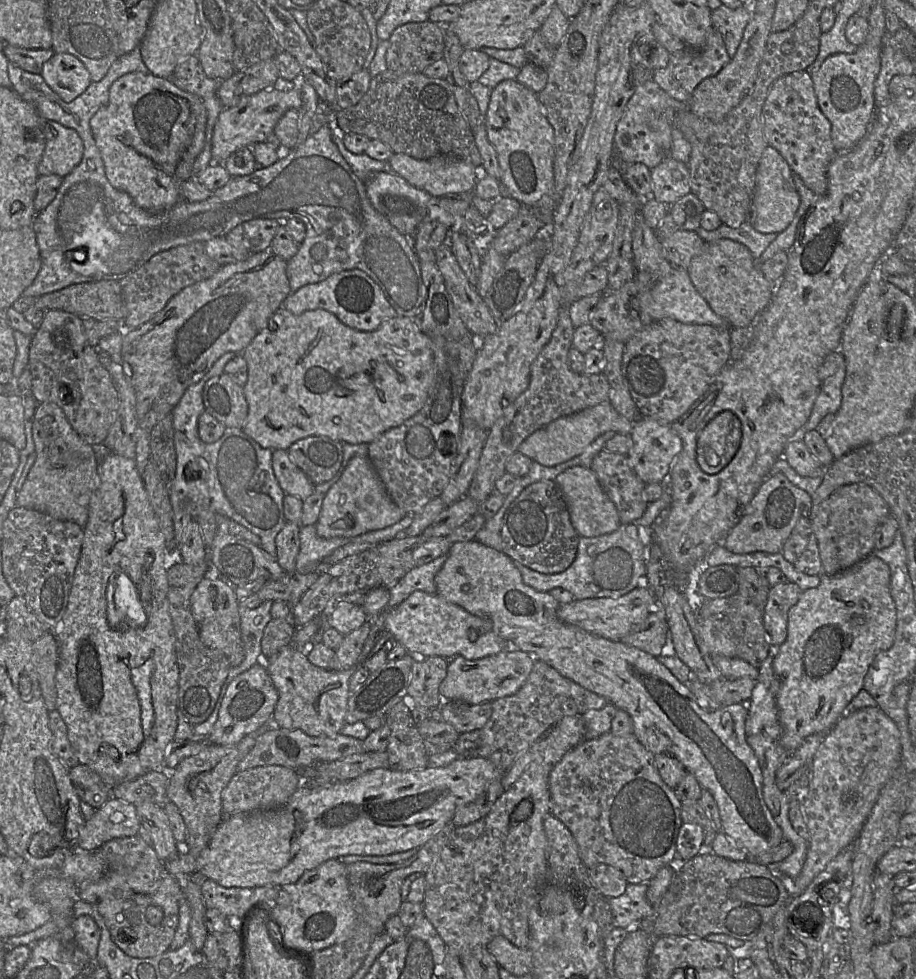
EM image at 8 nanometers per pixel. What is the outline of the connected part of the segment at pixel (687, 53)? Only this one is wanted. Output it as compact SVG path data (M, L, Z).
M656 22L652 32L657 43L663 46L669 60L664 68L652 72L653 80L671 97L681 102L689 102L693 91L704 79L716 75L731 58L726 50L721 33L714 27L707 34L706 43L701 48L693 48L668 32L663 25Z

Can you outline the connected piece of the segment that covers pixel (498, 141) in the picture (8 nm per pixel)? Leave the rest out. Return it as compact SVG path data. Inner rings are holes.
M504 80L492 89L484 123L496 150L500 182L506 195L522 204L535 205L554 186L554 129L539 104L537 94L515 80Z

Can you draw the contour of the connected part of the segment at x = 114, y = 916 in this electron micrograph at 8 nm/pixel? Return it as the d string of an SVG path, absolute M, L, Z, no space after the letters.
M138 834L112 839L95 851L104 856L106 872L97 881L79 887L79 898L96 908L111 938L127 955L151 958L170 949L179 906L185 898L180 879L167 871L154 848Z

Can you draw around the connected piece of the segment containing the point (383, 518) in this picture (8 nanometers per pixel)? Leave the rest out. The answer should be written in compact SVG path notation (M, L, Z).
M355 456L349 461L339 480L324 495L315 527L322 538L355 537L391 526L406 515L388 495L368 457Z

